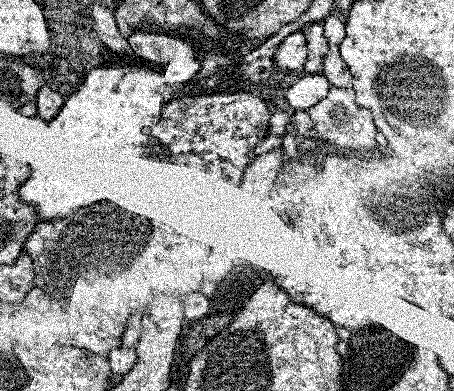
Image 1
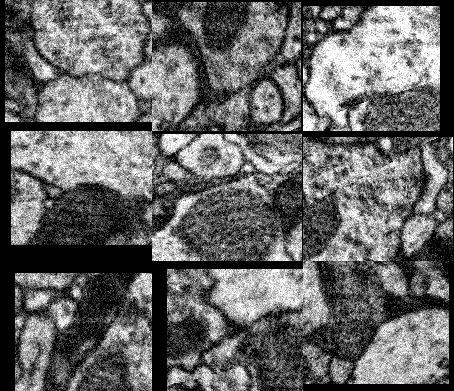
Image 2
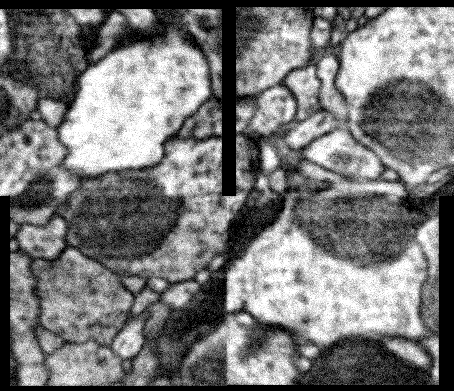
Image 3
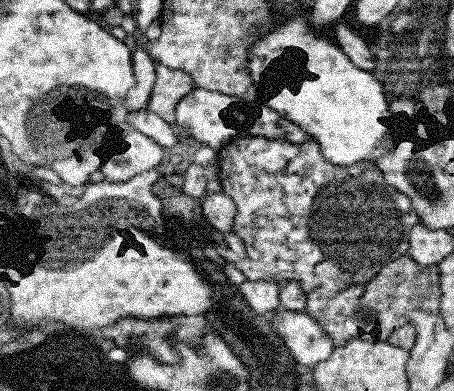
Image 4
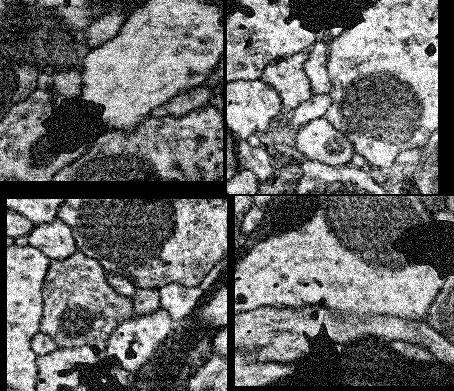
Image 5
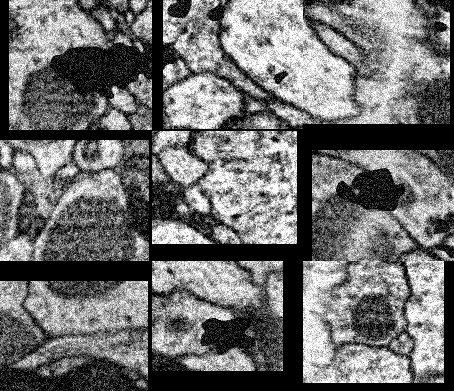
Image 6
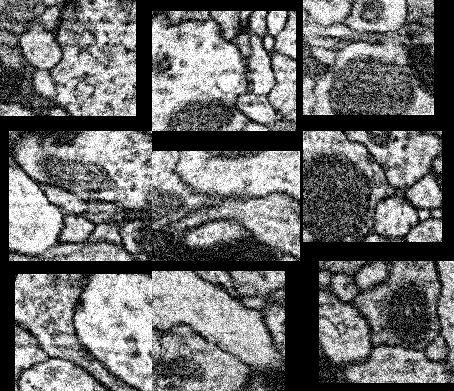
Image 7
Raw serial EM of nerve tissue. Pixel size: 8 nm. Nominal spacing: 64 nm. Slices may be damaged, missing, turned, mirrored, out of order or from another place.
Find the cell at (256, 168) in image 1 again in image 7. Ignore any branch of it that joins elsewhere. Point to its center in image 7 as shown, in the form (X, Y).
(37, 45)

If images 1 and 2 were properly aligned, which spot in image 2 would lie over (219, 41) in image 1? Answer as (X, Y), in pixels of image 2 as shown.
(205, 68)

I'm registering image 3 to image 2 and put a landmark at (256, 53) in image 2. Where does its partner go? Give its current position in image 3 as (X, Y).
(277, 56)

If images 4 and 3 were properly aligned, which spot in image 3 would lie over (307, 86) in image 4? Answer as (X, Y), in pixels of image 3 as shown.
(161, 84)

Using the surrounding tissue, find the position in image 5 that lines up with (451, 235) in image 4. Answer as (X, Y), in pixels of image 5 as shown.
(30, 231)

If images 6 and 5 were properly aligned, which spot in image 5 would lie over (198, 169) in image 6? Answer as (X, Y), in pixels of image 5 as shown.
(232, 188)

